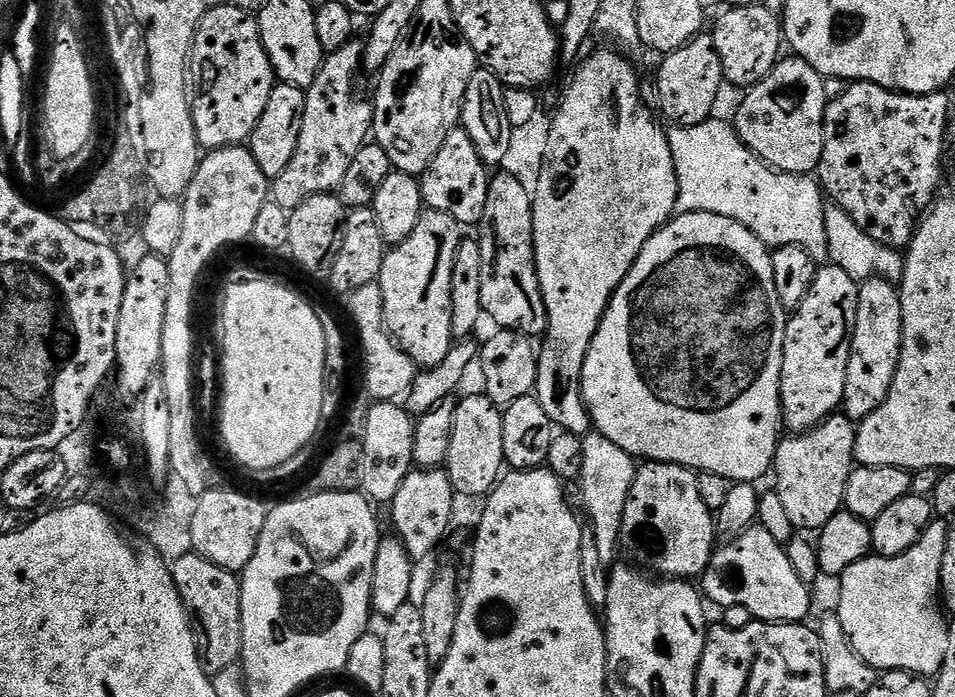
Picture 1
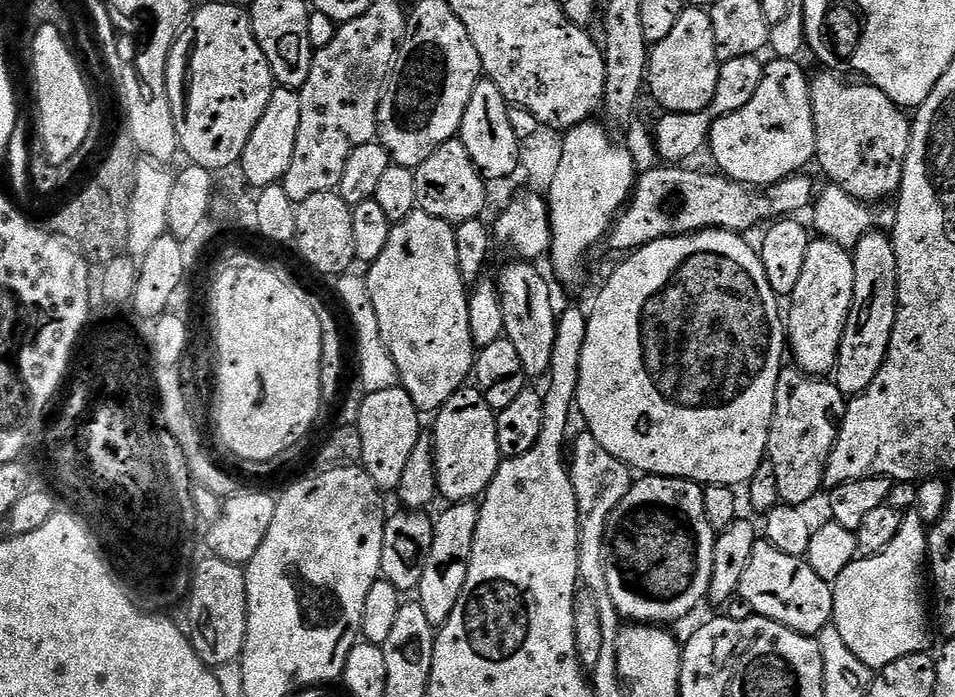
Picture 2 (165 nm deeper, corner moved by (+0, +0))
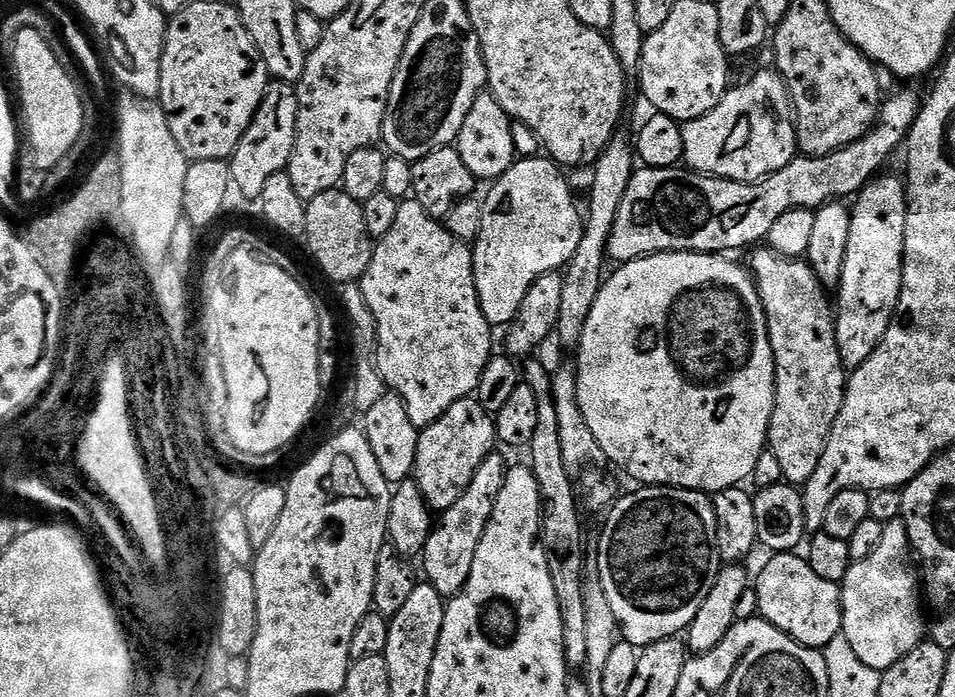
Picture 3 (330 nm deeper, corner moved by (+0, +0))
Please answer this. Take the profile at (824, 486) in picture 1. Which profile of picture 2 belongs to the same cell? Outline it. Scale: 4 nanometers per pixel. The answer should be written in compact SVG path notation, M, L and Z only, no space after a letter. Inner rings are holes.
M795 366L781 367L766 460L774 466L778 494L783 503L804 506L807 500L822 492L824 471L836 445L838 425L844 418L845 407L846 398L831 379L807 376Z

